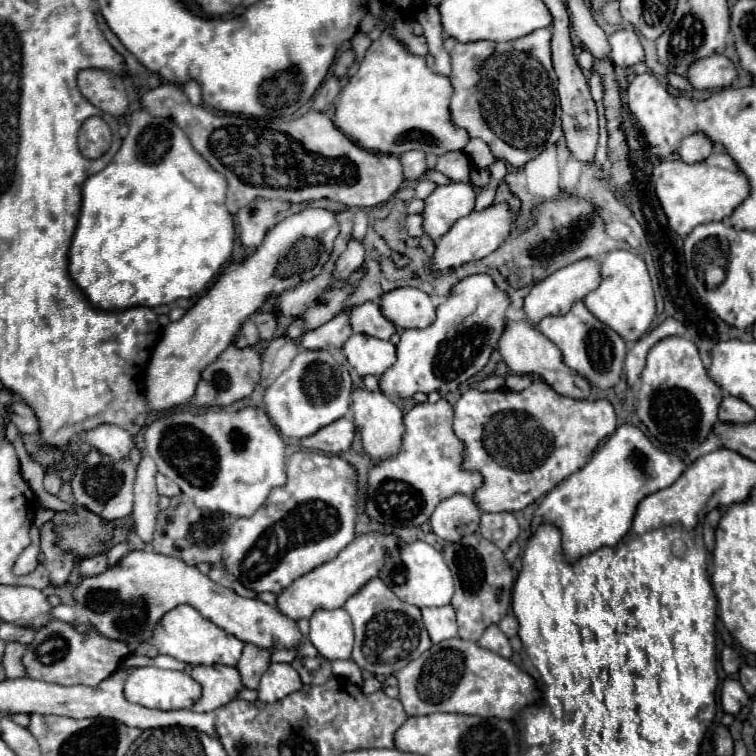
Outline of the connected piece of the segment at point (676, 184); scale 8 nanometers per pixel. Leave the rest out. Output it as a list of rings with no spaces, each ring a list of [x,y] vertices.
[[[716,150],[700,164],[684,164],[680,160],[662,160],[654,166],[650,180],[654,184],[656,196],[668,218],[668,226],[680,236],[690,234],[690,230],[704,222],[724,220],[732,210],[748,196],[748,180],[732,162],[724,150]]]

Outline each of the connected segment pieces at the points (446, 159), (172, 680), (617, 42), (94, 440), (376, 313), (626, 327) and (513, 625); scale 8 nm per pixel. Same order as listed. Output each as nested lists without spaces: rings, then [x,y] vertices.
[[[452,152],[452,154],[442,154],[438,156],[436,162],[436,170],[440,170],[442,174],[446,174],[452,182],[466,182],[470,184],[476,192],[482,192],[482,188],[474,186],[470,180],[470,172],[472,172],[472,162],[464,152]]]
[[[144,666],[144,668],[134,668],[124,686],[124,696],[140,706],[148,708],[158,708],[158,710],[178,710],[178,708],[192,708],[200,700],[200,684],[188,676],[186,672],[180,670],[162,670],[156,666]]]
[[[618,30],[610,36],[612,62],[616,66],[632,66],[644,60],[644,48],[634,30]]]
[[[102,424],[102,426],[86,432],[84,440],[98,452],[102,452],[110,458],[116,458],[116,460],[128,458],[132,448],[136,446],[134,438],[126,430],[112,426],[112,424]]]
[[[364,302],[360,306],[354,306],[350,324],[354,332],[382,340],[390,340],[390,336],[396,332],[396,326],[392,326],[392,322],[388,322],[388,318],[380,314],[380,306],[376,302]]]
[[[612,250],[600,260],[600,276],[600,286],[584,298],[584,304],[592,314],[596,314],[596,318],[600,318],[600,322],[616,330],[628,344],[640,340],[650,330],[656,316],[654,290],[646,262],[634,252]]]
[[[508,614],[506,618],[502,618],[498,626],[500,626],[500,630],[502,630],[508,638],[512,638],[512,636],[518,634],[518,622],[516,622],[516,618],[514,618],[512,614]]]

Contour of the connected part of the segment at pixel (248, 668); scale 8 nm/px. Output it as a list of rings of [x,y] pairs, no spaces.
[[[244,646],[242,658],[238,662],[238,672],[242,674],[242,682],[246,688],[256,688],[260,682],[260,674],[270,666],[272,650],[260,650],[258,646]]]

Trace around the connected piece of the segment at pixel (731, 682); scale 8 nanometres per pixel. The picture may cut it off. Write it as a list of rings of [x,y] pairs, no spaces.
[[[728,678],[728,680],[722,684],[720,702],[722,702],[724,712],[728,712],[728,714],[732,714],[732,716],[738,716],[738,712],[748,704],[748,694],[744,692],[744,688],[740,686],[738,680]]]

